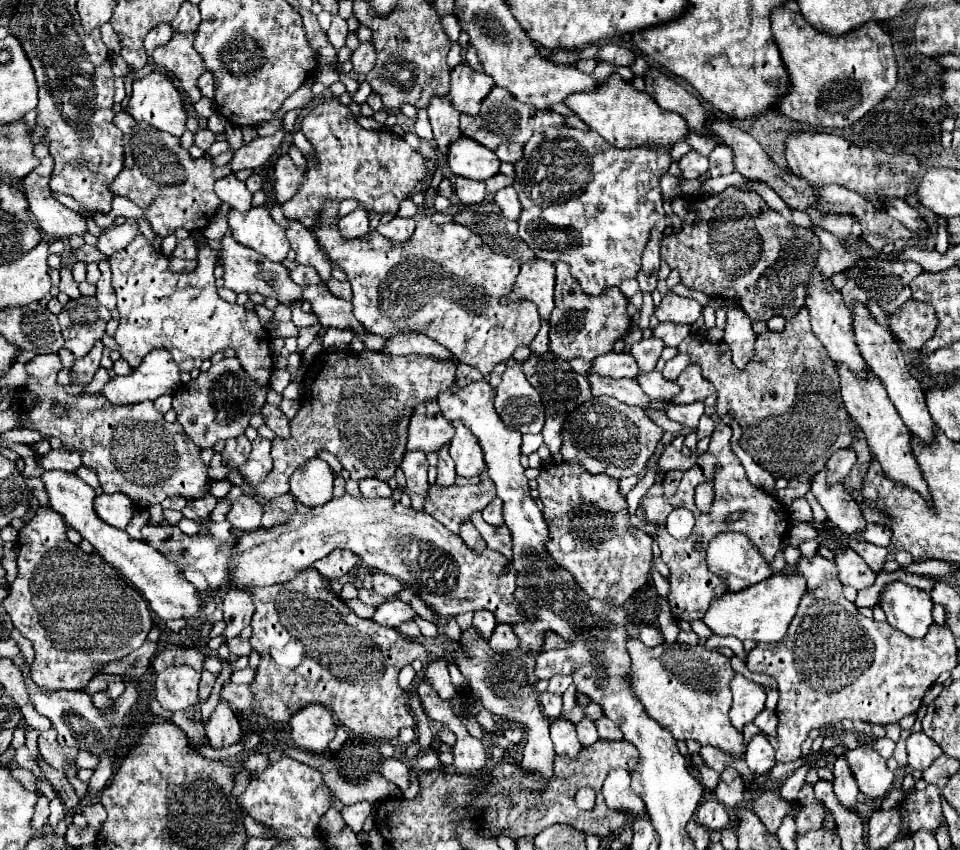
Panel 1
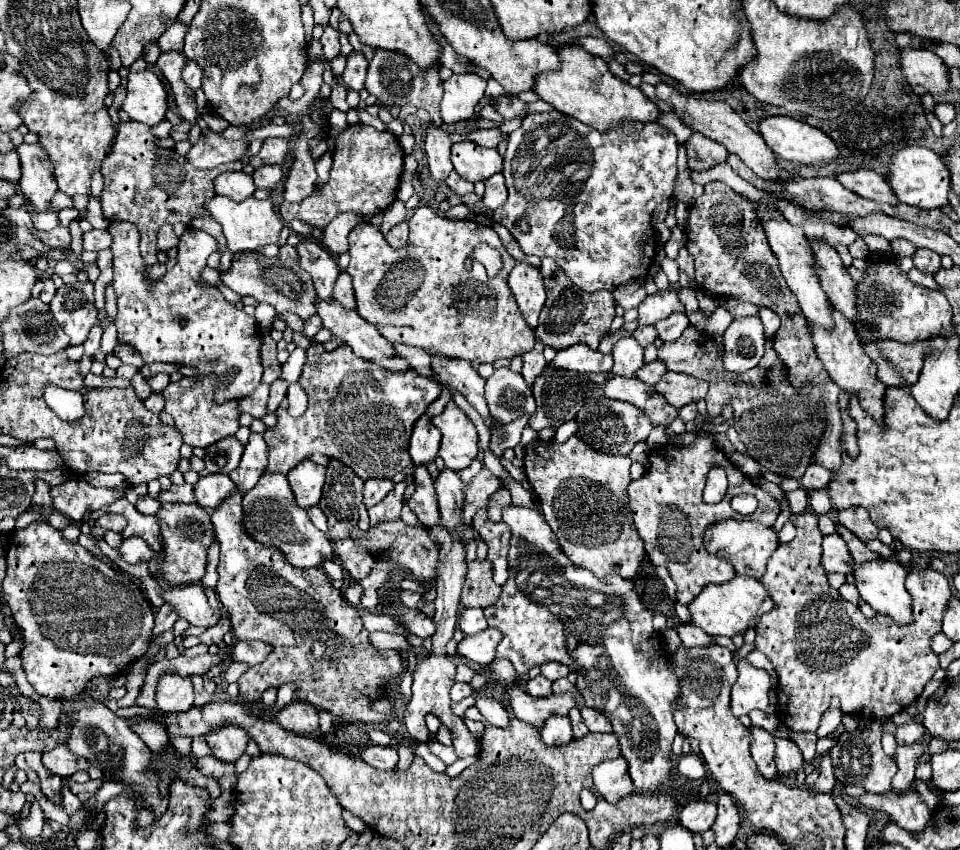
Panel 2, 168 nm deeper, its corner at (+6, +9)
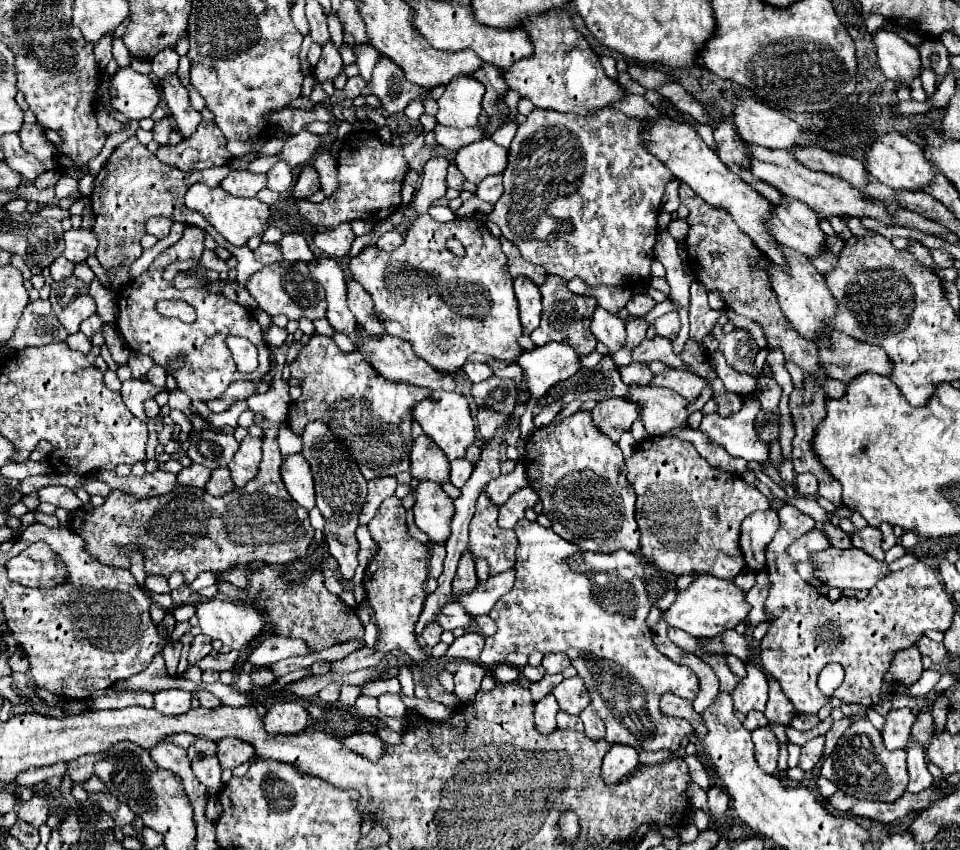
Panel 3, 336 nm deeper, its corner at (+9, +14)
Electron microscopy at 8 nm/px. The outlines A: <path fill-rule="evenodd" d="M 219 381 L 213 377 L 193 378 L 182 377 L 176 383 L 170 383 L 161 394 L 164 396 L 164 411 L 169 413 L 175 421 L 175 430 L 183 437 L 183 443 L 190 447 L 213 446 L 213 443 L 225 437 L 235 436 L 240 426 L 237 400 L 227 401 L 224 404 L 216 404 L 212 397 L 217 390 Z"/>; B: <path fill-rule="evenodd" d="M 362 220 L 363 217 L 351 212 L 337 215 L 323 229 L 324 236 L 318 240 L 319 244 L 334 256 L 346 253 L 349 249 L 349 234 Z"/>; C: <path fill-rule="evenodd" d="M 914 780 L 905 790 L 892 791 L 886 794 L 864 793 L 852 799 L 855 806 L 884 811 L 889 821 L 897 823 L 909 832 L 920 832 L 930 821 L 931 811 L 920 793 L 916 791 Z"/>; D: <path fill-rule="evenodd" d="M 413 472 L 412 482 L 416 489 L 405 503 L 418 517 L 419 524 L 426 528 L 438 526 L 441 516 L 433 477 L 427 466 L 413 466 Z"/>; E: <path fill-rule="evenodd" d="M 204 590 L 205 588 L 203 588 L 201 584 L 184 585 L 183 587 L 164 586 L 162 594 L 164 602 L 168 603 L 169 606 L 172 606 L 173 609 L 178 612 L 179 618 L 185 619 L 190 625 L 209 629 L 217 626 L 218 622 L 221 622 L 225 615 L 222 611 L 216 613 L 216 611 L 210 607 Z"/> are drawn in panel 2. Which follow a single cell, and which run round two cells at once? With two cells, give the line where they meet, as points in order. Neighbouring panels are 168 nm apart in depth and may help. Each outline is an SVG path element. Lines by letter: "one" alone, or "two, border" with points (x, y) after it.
A: one
B: one
C: one
D: one
E: one

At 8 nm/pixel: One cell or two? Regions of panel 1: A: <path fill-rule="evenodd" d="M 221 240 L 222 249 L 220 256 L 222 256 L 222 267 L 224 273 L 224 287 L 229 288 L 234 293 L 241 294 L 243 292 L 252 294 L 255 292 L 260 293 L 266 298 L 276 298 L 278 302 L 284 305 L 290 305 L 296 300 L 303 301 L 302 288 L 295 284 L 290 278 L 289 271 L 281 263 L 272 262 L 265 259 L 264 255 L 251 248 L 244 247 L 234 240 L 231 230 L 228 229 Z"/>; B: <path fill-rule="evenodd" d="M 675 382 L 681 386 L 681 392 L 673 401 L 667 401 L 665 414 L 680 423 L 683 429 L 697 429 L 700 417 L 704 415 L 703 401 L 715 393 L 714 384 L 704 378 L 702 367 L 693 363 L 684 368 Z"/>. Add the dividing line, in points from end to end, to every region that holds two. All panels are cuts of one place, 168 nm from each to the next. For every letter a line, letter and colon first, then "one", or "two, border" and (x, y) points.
A: one
B: two, border (702, 401), (697, 400), (690, 403), (672, 402)

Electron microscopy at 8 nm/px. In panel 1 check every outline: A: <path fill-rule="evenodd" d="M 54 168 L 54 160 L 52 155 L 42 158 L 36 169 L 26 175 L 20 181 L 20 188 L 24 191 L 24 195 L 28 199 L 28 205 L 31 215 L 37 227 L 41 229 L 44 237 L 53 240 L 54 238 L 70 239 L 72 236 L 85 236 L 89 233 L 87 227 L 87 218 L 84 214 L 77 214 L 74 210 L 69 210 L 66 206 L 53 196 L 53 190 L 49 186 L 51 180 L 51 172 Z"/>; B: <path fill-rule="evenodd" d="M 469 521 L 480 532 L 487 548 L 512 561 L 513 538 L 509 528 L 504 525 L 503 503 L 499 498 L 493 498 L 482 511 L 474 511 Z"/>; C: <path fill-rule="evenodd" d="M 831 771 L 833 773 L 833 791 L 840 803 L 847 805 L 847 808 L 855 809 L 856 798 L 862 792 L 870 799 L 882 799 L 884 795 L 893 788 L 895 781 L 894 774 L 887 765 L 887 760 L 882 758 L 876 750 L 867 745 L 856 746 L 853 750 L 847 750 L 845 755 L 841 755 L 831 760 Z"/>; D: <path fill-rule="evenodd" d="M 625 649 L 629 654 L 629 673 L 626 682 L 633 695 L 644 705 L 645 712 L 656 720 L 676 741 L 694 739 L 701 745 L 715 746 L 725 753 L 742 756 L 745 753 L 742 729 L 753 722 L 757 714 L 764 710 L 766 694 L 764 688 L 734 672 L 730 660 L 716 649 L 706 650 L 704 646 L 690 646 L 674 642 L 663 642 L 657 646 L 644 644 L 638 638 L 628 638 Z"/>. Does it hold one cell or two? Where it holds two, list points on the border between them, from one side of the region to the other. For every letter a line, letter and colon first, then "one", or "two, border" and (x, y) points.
A: one
B: two, border (481, 511), (481, 516), (490, 524), (503, 525)
C: two, border (844, 756), (855, 777), (859, 791)
D: two, border (735, 674), (728, 681), (732, 699), (728, 709), (728, 716), (730, 722), (740, 731)

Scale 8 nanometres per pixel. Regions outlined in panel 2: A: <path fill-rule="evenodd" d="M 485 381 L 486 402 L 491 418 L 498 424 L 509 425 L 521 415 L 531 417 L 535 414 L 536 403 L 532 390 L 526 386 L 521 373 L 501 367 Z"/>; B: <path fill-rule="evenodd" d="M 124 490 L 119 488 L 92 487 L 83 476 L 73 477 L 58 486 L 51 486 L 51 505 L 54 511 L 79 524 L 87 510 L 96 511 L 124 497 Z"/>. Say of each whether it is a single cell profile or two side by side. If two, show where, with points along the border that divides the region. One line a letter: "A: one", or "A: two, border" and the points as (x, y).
A: one
B: one

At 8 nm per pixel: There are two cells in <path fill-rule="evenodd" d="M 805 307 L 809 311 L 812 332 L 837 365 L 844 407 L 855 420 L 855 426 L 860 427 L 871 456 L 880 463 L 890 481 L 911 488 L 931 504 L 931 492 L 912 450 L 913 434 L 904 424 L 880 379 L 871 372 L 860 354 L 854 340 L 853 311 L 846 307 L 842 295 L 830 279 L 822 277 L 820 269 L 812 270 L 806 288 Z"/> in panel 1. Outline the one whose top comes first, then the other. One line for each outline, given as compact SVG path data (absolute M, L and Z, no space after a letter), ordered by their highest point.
M820 269L812 270L812 277L809 278L806 288L805 307L809 311L812 332L824 345L833 362L836 365L845 364L853 376L859 376L864 380L869 378L869 366L862 358L860 349L854 340L853 311L846 307L842 295L832 285L830 279L822 277Z
M845 364L837 365L837 371L844 407L849 416L852 416L852 419L855 420L855 426L860 427L869 452L871 452L873 459L880 463L884 475L890 481L911 488L912 491L920 494L920 497L931 504L931 492L912 450L913 434L901 419L880 379L871 370L869 371L869 378L860 379L859 376L853 376L849 368L845 367Z

